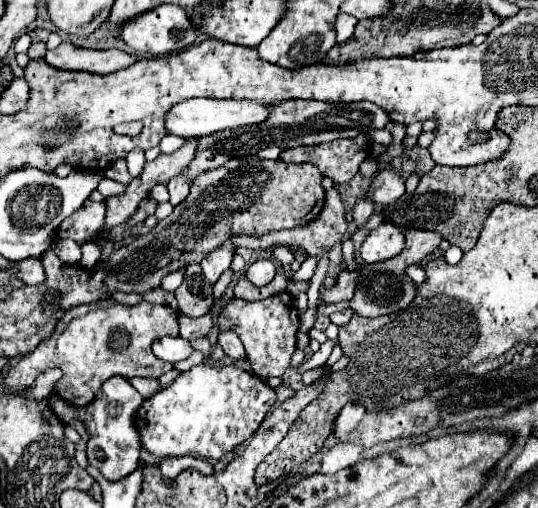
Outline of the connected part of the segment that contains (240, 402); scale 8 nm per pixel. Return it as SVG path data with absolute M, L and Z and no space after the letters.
M193 366L189 372L183 372L171 386L159 390L143 402L139 408L137 430L141 434L143 448L153 452L159 458L173 456L199 456L209 462L217 462L223 454L231 452L235 446L243 444L263 422L269 408L275 404L275 390L261 380L259 376L237 368L237 366Z

